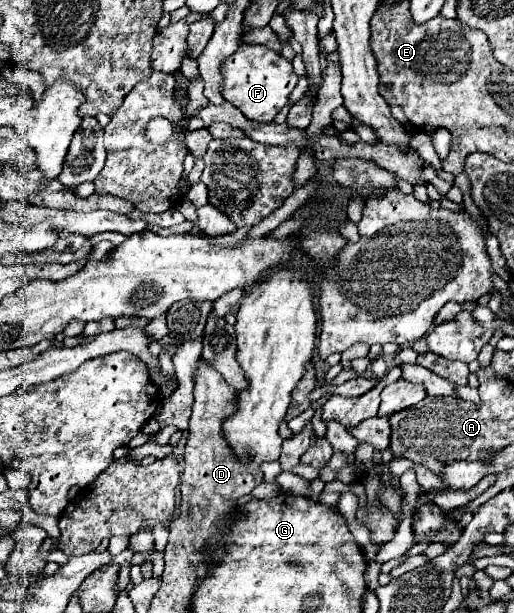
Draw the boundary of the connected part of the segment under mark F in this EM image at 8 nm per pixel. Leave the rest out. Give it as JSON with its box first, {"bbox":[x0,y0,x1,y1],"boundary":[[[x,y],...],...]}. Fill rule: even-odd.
{"bbox":[222,43,298,123],"boundary":[[[242,43],[232,57],[222,61],[222,97],[236,105],[246,117],[260,123],[272,121],[276,117],[276,113],[288,103],[296,83],[298,75],[294,73],[292,63],[264,45]]]}

